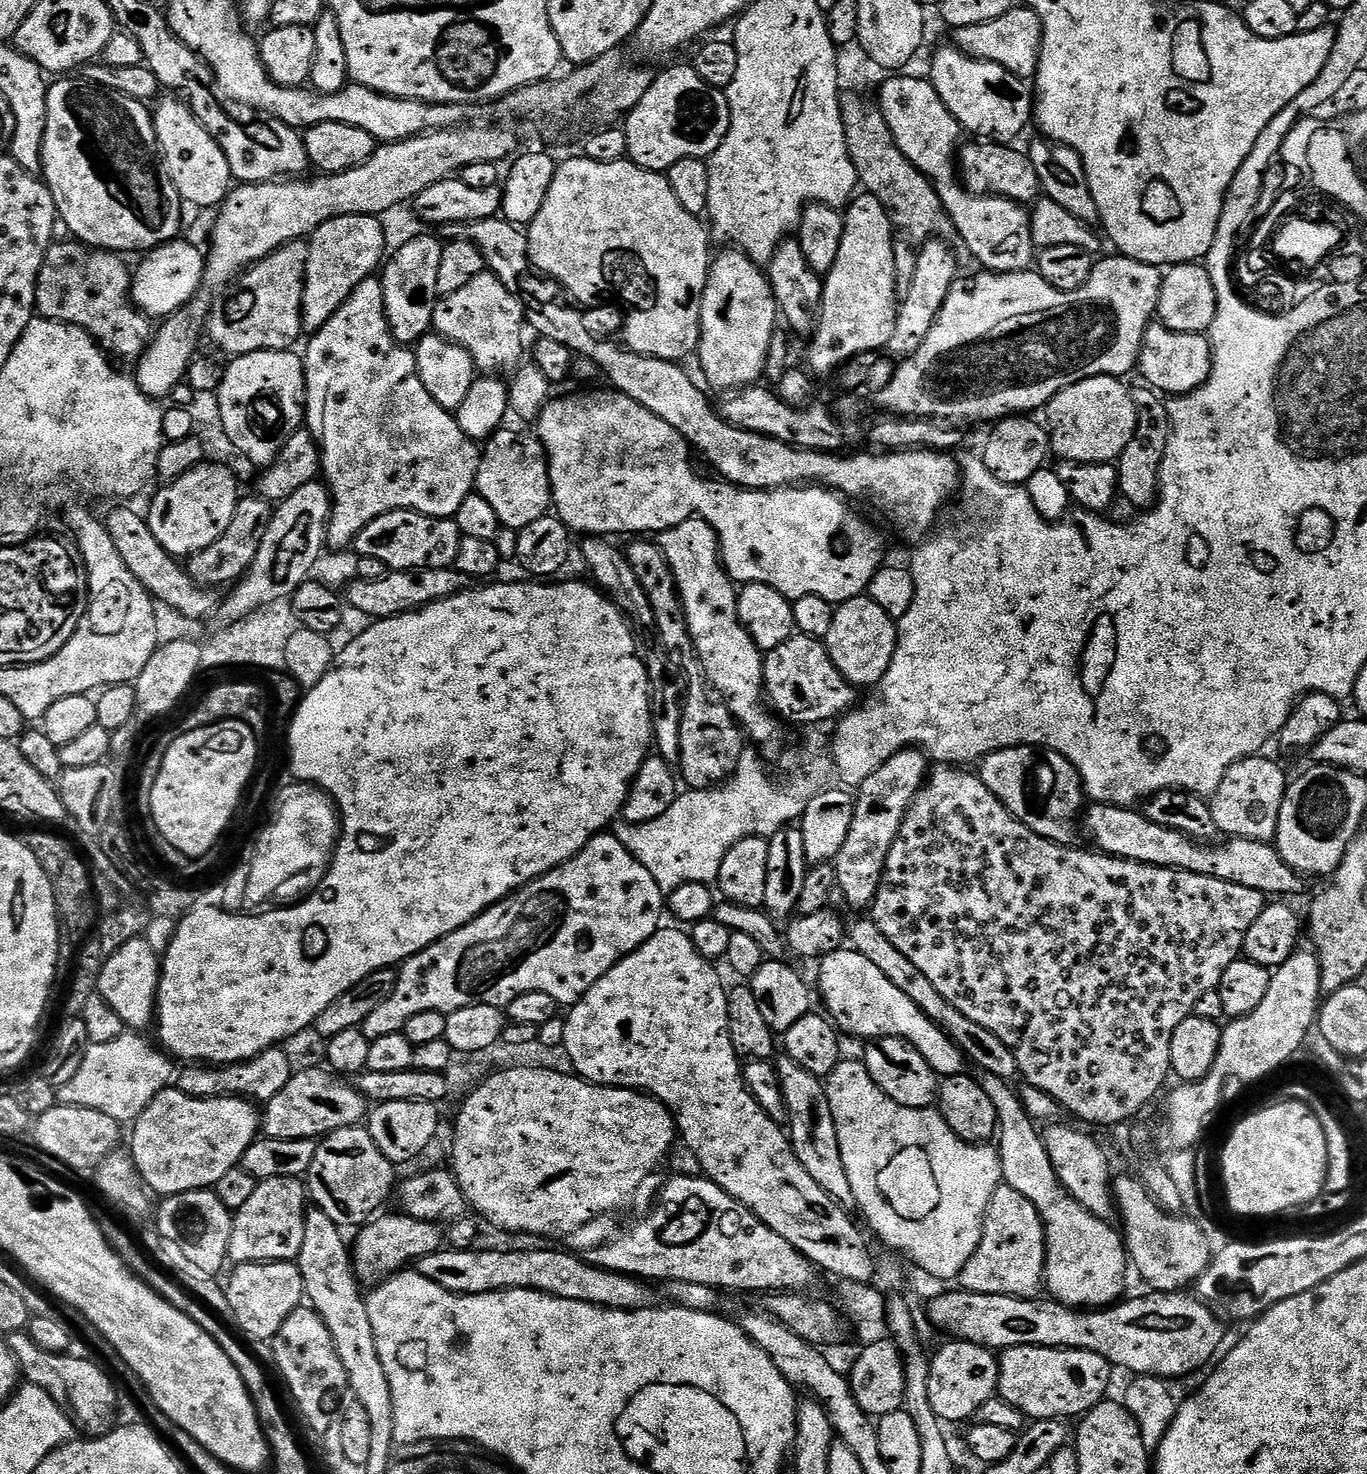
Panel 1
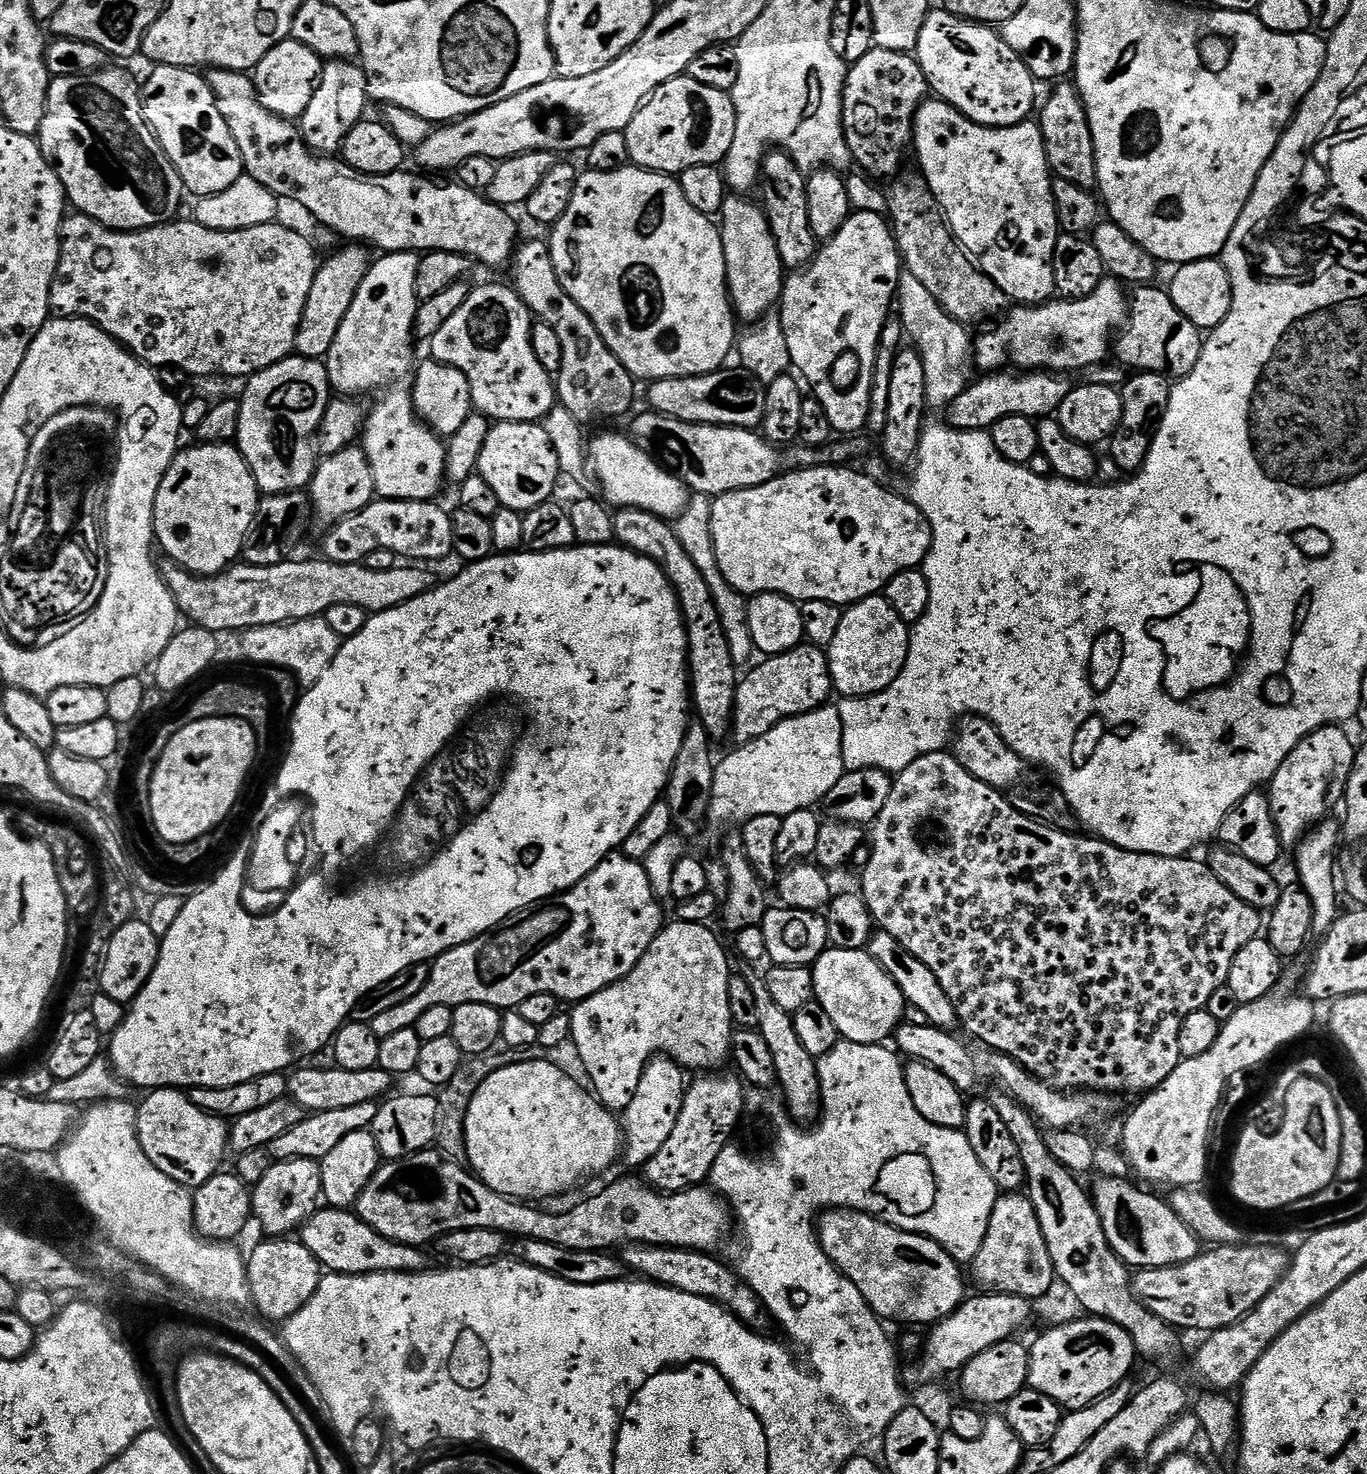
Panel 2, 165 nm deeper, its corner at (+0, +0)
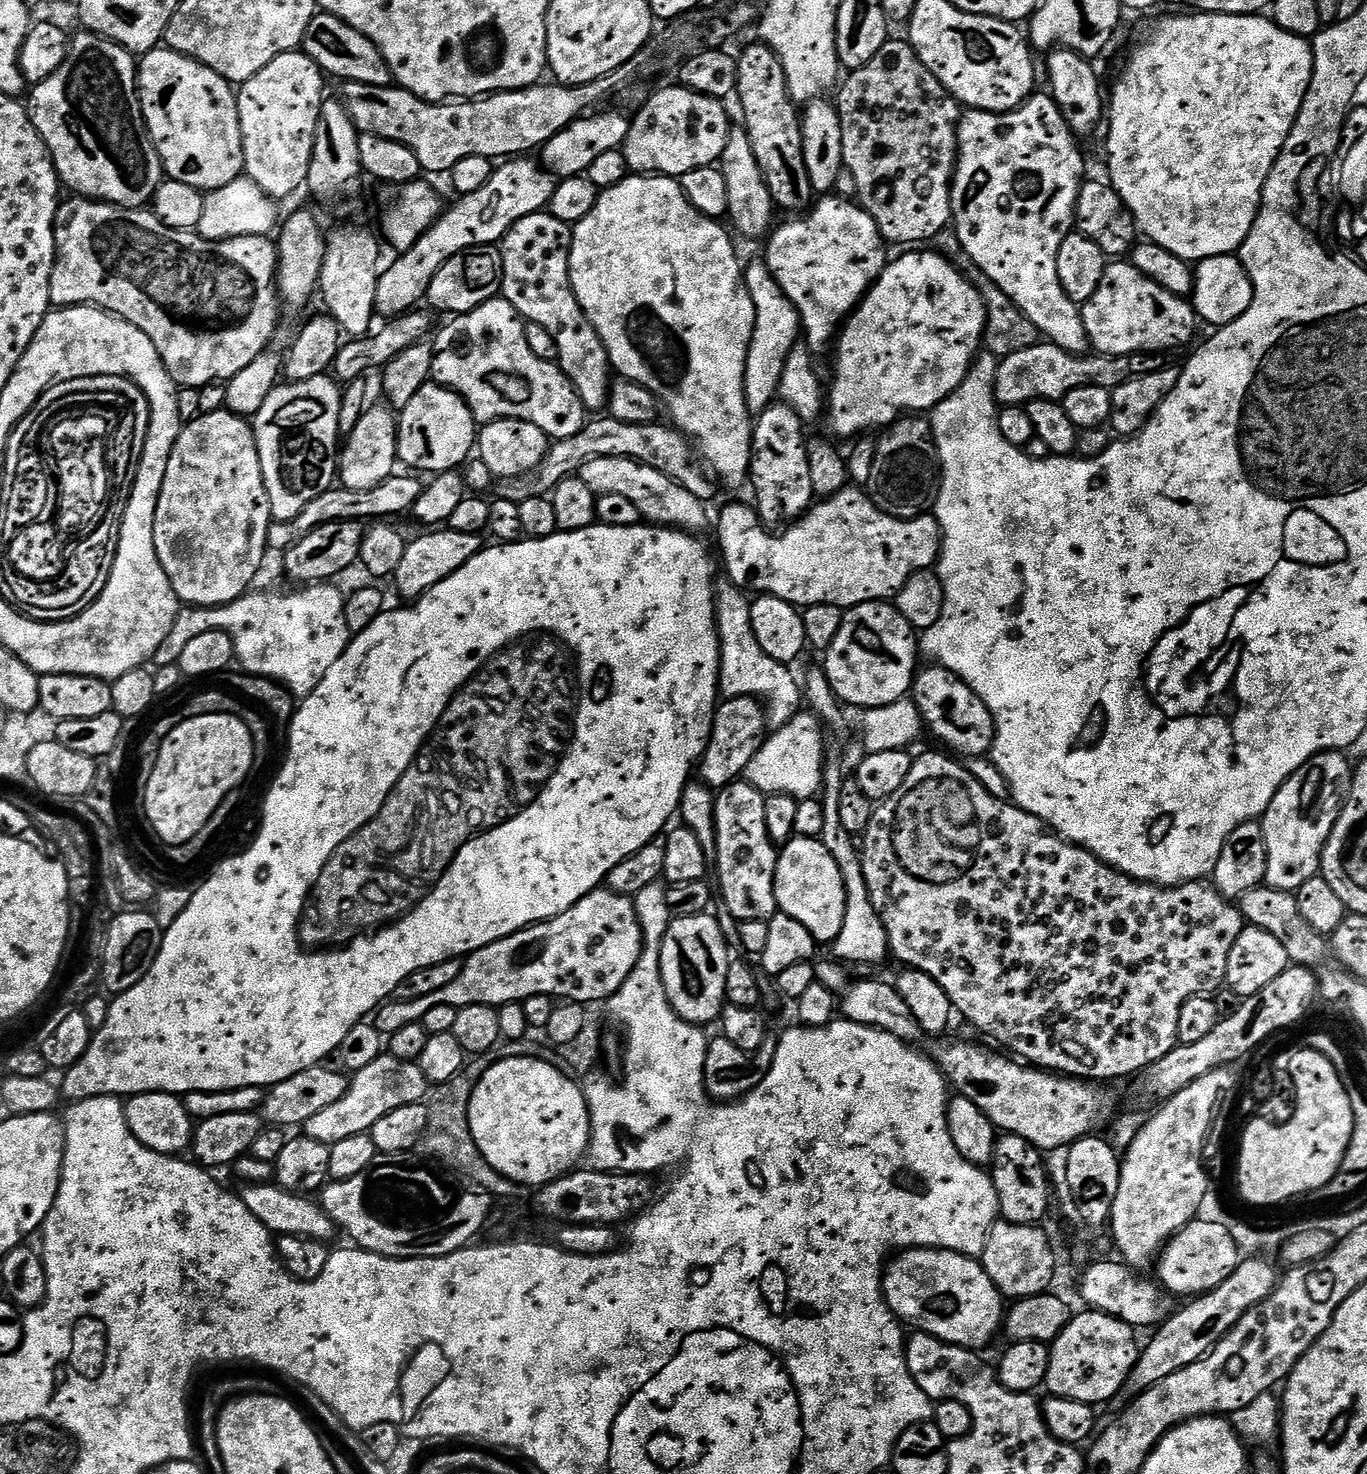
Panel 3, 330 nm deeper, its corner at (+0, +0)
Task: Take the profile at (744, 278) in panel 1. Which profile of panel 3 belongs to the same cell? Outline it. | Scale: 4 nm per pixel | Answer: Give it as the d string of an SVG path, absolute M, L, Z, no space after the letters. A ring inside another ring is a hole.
M742 126L729 127L726 150L722 150L718 167L722 178L726 178L726 194L730 194L727 219L732 220L731 227L736 227L742 235L749 236L752 240L759 236L767 237L774 228L772 195L766 186L766 178L762 178L762 170L758 170L758 158L754 158L748 132Z

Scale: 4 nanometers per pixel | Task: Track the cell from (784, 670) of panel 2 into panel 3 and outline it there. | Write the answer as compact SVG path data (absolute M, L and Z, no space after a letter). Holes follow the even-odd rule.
M751 696L724 700L714 714L712 733L708 745L698 765L698 776L703 783L713 790L725 788L743 777L746 766L758 754L766 739L766 717L764 705Z

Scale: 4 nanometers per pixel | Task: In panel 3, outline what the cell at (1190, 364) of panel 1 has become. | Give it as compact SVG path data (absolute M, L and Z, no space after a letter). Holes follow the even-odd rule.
M1112 262L1094 290L1094 298L1082 305L1088 343L1101 356L1135 357L1135 352L1168 352L1192 340L1198 317L1183 296L1162 290L1158 282L1146 278L1130 262Z

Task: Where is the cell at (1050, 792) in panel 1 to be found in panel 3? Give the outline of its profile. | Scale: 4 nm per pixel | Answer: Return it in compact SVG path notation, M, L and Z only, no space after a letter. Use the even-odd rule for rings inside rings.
M939 666L921 667L913 681L910 699L917 710L927 731L932 731L953 753L961 752L964 758L984 758L992 751L996 737L996 727L988 705L980 695L970 690L969 684L957 680L945 668Z

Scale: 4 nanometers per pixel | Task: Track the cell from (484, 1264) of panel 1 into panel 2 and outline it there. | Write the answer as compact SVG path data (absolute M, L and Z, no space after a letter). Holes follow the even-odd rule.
M321 1207L299 1229L298 1239L301 1244L306 1246L306 1250L310 1250L310 1254L314 1254L321 1269L338 1276L361 1276L379 1272L423 1272L429 1267L428 1260L424 1257L425 1249L423 1247L394 1242L390 1238L378 1234L378 1230L374 1230L374 1226L366 1226L366 1222L362 1222L355 1211L346 1208Z

